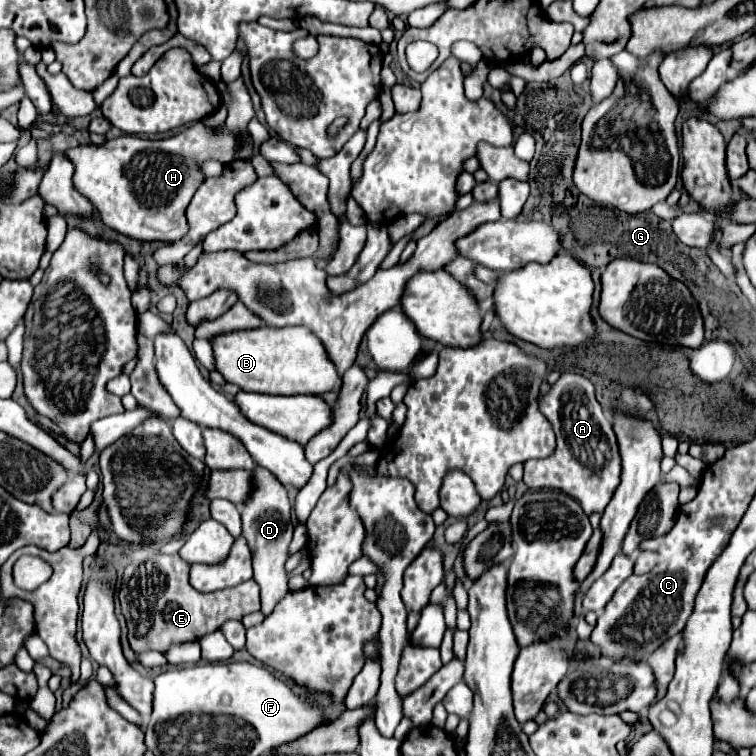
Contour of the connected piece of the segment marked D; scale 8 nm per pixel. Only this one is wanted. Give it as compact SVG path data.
M254 467L254 491L250 491L250 499L242 505L242 535L246 537L252 555L254 555L254 579L260 585L260 601L262 613L270 615L274 605L288 593L288 579L284 571L284 563L288 559L288 543L292 541L292 521L290 521L290 501L286 489L270 471L264 467Z

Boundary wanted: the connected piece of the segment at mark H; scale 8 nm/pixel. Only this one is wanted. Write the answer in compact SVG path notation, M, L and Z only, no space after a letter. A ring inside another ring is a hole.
M194 123L186 131L168 139L140 139L120 135L106 139L104 145L72 147L64 155L74 165L74 189L90 199L102 223L120 235L138 241L178 241L188 231L186 207L194 191L204 183L202 163L232 163L238 153L238 137L226 125L222 131L210 131Z

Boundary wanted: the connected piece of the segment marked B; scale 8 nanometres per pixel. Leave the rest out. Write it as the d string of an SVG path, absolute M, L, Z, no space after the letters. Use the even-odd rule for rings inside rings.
M270 327L242 329L216 335L210 339L216 371L226 383L238 385L242 391L268 395L312 395L338 391L342 379L334 363L328 359L324 345L306 327Z

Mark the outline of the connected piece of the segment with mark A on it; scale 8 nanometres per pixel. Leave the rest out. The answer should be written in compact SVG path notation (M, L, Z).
M564 373L546 395L538 397L538 409L552 423L558 447L548 459L526 461L524 483L530 489L560 489L580 501L586 515L604 511L620 483L620 453L610 419L594 397L594 385L578 375Z

